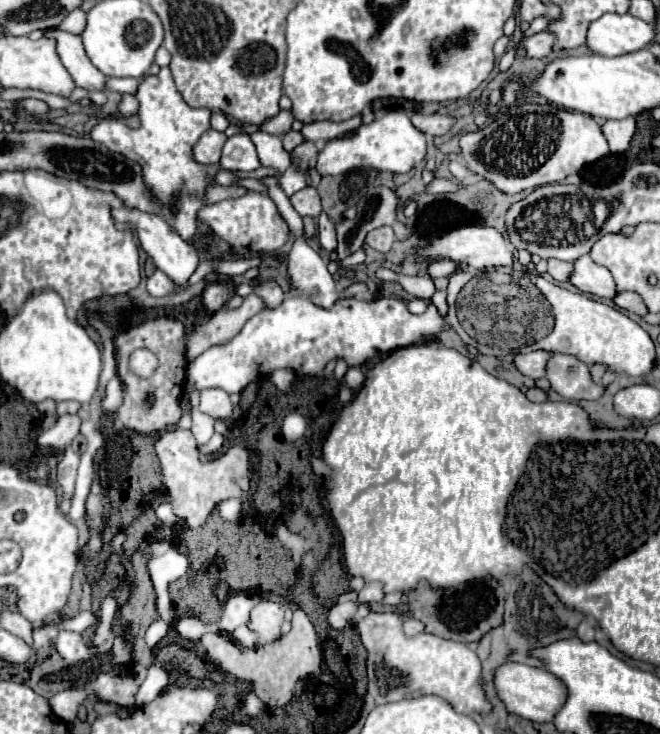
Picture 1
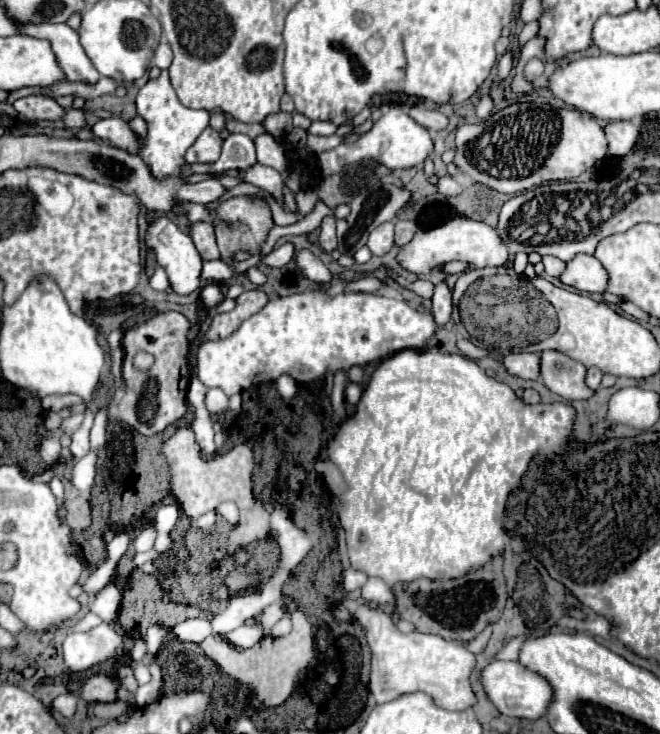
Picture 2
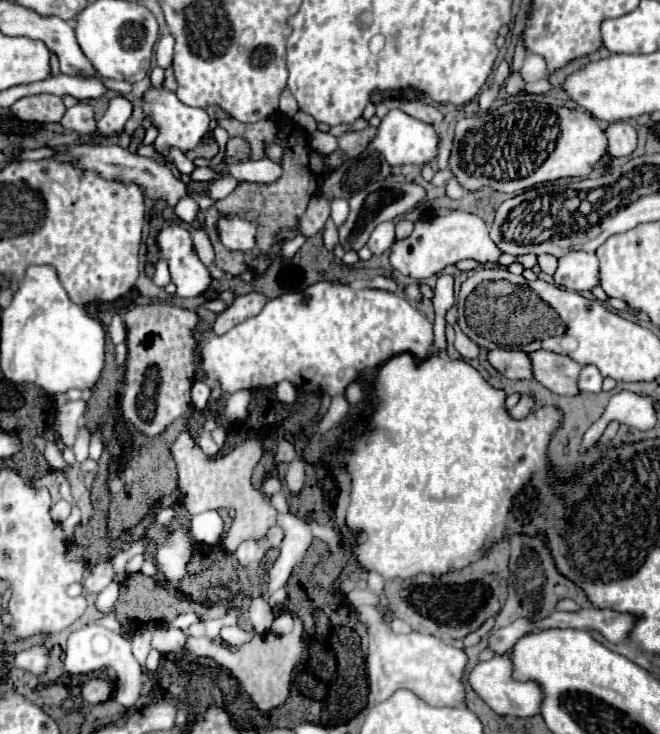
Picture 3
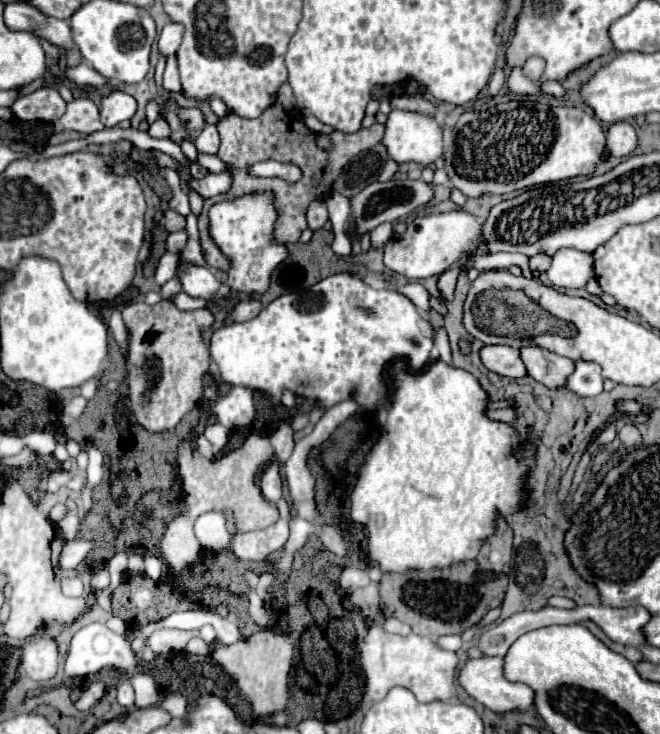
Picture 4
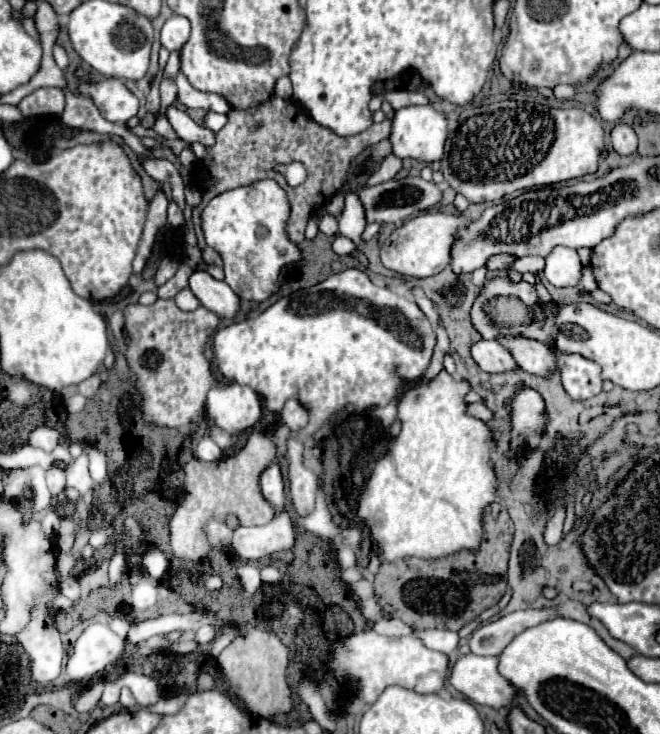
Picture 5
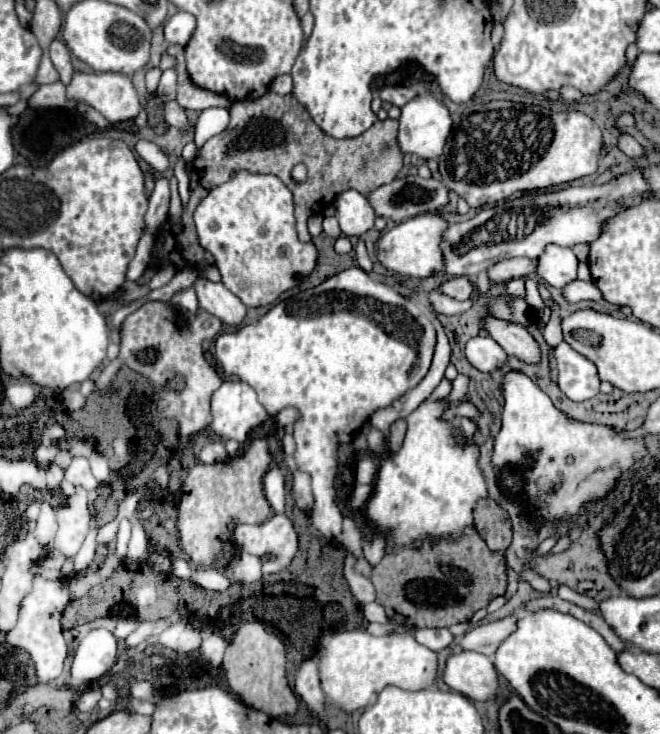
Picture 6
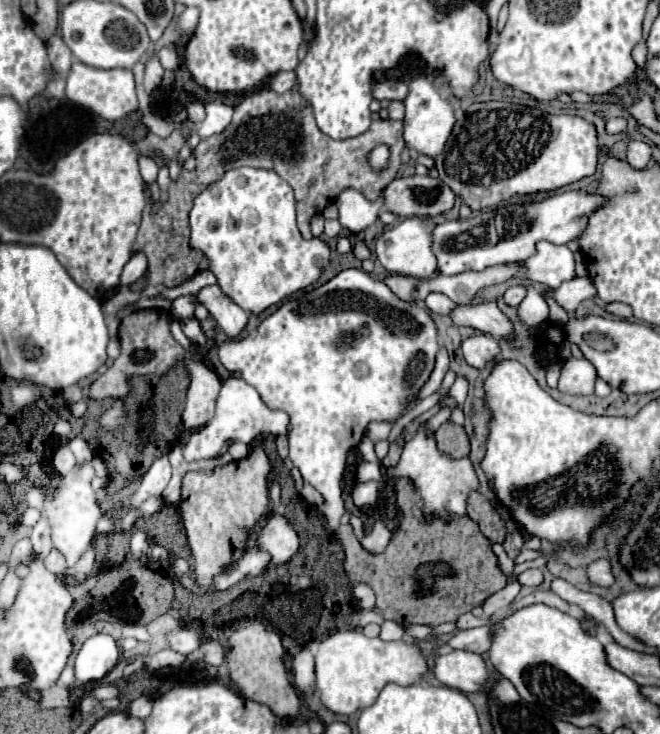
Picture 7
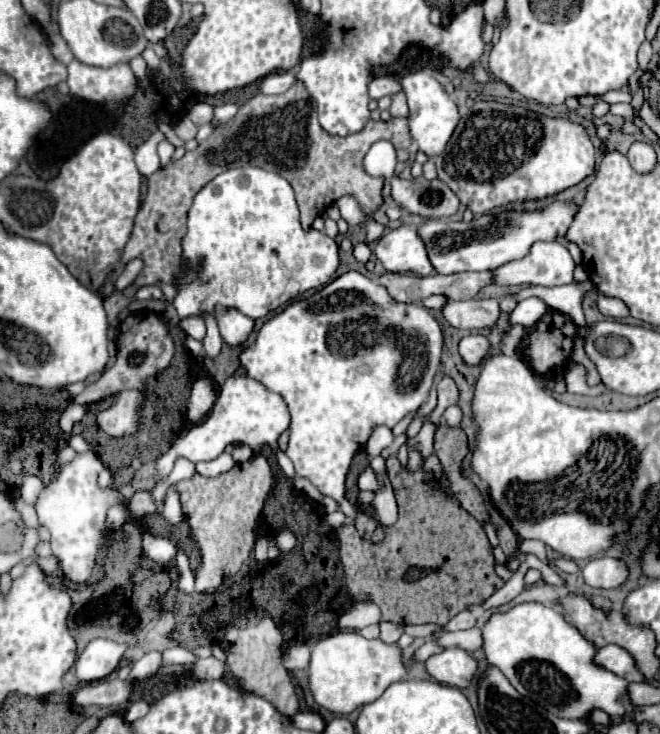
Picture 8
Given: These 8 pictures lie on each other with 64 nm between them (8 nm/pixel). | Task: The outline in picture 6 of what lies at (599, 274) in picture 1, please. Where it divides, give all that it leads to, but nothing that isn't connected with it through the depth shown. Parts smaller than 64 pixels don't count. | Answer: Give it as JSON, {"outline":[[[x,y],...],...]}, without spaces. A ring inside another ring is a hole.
{"outline":[[[550,244],[546,246],[544,254],[536,260],[534,274],[546,284],[562,288],[568,282],[576,280],[576,268],[578,268],[578,258],[570,248]]]}

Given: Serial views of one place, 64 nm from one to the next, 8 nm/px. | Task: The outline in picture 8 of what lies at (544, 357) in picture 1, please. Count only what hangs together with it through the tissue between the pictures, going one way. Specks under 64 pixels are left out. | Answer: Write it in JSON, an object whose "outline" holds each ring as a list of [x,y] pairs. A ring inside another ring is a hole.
{"outline":[[[470,334],[470,336],[464,336],[458,344],[458,352],[462,356],[462,360],[470,366],[476,366],[484,360],[486,356],[486,350],[488,350],[488,340],[486,336],[482,334]]]}

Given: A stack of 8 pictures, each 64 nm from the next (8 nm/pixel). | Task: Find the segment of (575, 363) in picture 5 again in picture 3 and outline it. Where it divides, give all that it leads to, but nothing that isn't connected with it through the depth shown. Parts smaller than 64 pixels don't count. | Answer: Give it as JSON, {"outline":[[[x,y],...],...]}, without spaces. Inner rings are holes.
{"outline":[[[582,366],[578,376],[578,390],[580,392],[600,392],[602,390],[602,376],[596,366]]]}

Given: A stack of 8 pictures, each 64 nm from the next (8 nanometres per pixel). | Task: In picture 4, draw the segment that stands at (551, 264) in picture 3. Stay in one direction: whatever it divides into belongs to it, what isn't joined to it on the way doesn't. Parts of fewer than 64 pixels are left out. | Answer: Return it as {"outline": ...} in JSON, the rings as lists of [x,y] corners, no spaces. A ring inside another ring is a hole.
{"outline":[[[536,254],[530,258],[530,270],[536,270],[536,272],[546,272],[548,266],[550,266],[550,256],[546,254]]]}

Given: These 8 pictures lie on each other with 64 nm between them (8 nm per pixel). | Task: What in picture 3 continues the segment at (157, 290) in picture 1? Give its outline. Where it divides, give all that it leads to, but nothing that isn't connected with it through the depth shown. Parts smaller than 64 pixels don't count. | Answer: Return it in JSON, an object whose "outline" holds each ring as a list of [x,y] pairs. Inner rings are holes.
{"outline":[[[160,258],[160,262],[156,264],[156,274],[154,274],[152,280],[154,280],[156,286],[166,286],[170,282],[170,270],[168,270],[164,258]]]}

